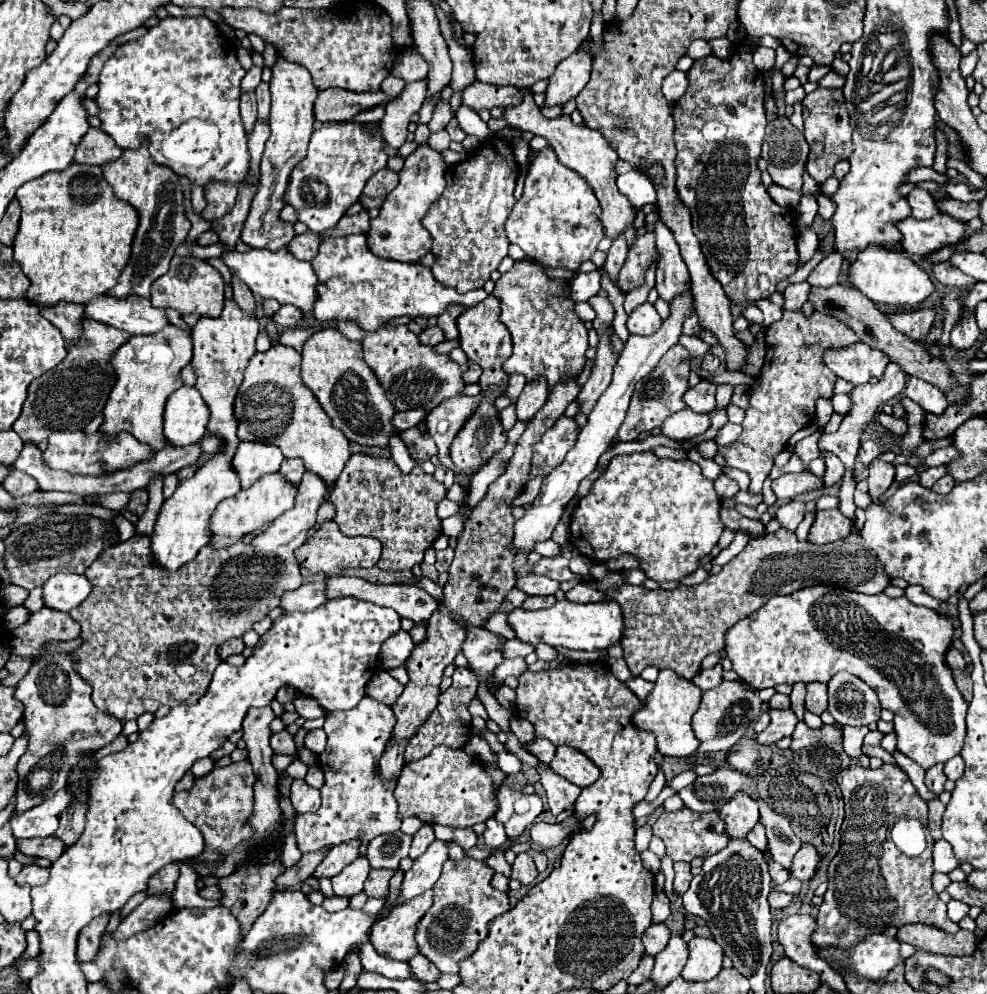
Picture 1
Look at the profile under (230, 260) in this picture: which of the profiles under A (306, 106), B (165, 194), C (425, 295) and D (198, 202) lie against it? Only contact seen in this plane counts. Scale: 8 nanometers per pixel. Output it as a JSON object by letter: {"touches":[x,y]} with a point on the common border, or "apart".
{"A":{"touches":[269,248]},"B":"apart","C":{"touches":[316,286]},"D":"apart"}

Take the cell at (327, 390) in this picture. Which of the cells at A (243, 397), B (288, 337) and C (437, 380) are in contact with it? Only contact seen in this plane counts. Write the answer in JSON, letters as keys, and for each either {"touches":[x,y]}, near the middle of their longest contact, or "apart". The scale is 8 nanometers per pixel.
{"A":{"touches":[318,400]},"B":{"touches":[313,332]},"C":{"touches":[368,366]}}

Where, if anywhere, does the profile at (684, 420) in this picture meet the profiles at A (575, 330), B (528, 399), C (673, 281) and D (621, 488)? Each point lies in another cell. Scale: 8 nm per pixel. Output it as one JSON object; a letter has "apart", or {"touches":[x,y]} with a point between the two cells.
{"A":"apart","B":"apart","C":"apart","D":"apart"}

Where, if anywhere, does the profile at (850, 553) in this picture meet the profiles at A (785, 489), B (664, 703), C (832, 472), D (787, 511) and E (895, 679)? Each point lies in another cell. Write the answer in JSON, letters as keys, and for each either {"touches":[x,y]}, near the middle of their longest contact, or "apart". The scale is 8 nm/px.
{"A":"apart","B":{"touches":[676,673]},"C":"apart","D":{"touches":[788,530]},"E":{"touches":[792,592]}}

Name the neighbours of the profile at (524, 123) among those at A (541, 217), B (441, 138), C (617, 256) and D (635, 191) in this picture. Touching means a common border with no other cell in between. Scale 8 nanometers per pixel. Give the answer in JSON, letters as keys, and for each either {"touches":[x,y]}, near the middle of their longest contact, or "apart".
{"A":{"touches":[586,182]},"B":"apart","C":{"touches":[624,236]},"D":{"touches":[624,194]}}

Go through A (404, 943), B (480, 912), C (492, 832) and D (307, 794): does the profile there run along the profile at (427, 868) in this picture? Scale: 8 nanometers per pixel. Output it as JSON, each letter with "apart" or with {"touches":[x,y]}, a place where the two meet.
{"A":{"touches":[414,897]},"B":{"touches":[440,873]},"C":"apart","D":"apart"}

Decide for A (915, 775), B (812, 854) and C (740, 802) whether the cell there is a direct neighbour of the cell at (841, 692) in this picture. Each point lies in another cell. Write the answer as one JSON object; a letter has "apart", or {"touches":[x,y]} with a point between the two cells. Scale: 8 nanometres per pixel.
{"A":"apart","B":"apart","C":"apart"}

